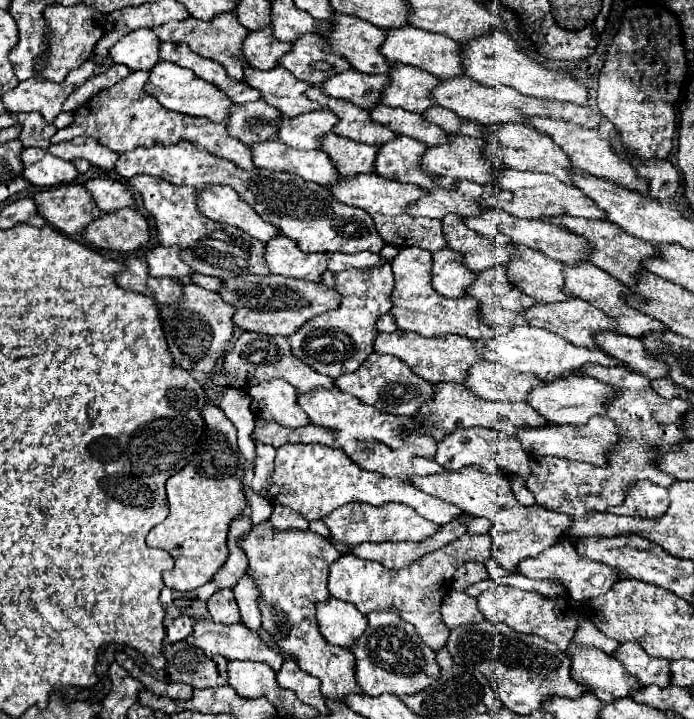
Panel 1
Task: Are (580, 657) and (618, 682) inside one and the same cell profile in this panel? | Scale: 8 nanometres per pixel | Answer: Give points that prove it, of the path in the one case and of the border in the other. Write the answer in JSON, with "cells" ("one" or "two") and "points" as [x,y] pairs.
{"cells":"one","points":[[591,657]]}

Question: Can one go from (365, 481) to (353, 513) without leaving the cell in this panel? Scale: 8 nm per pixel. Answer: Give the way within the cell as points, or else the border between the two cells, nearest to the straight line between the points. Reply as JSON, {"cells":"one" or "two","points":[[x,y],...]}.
{"cells":"two","points":[[322,520],[337,508],[351,502],[360,502],[370,504],[371,506],[401,503],[410,506],[419,516],[435,524]]}

